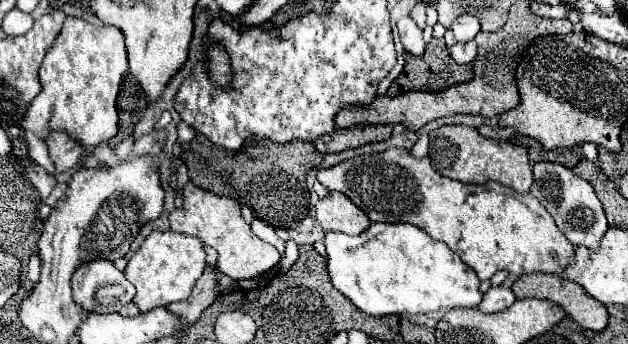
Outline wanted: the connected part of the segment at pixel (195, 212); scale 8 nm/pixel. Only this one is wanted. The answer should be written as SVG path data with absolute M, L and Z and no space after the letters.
M192 182L184 186L184 206L170 214L170 228L174 232L190 234L200 238L204 244L212 246L218 252L218 270L232 280L254 280L272 270L280 262L280 252L262 242L252 230L250 224L242 218L240 206L232 198L220 198L212 192L206 192Z

